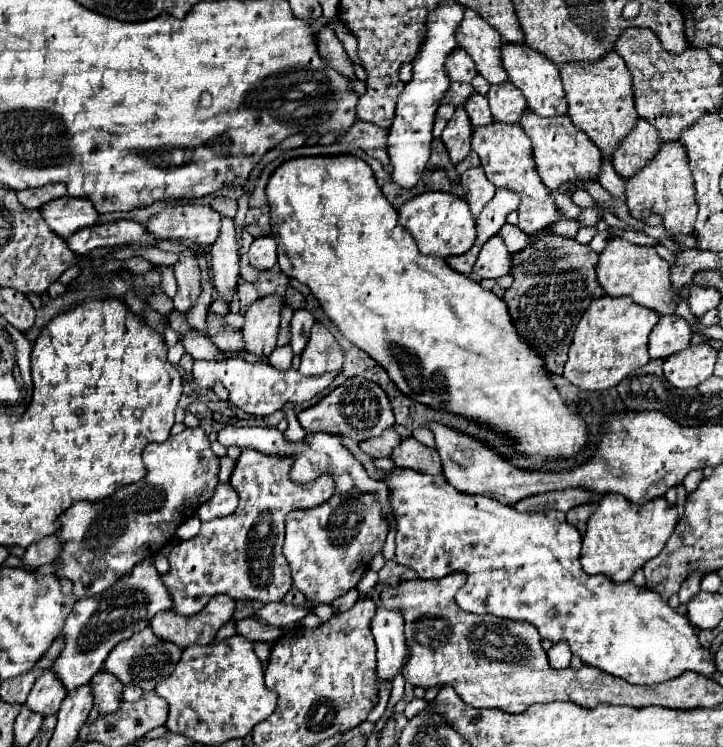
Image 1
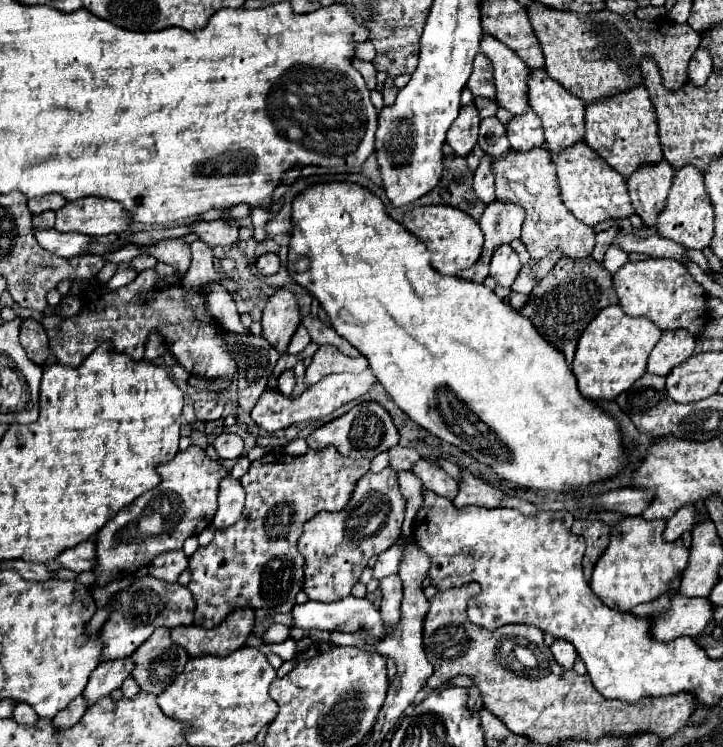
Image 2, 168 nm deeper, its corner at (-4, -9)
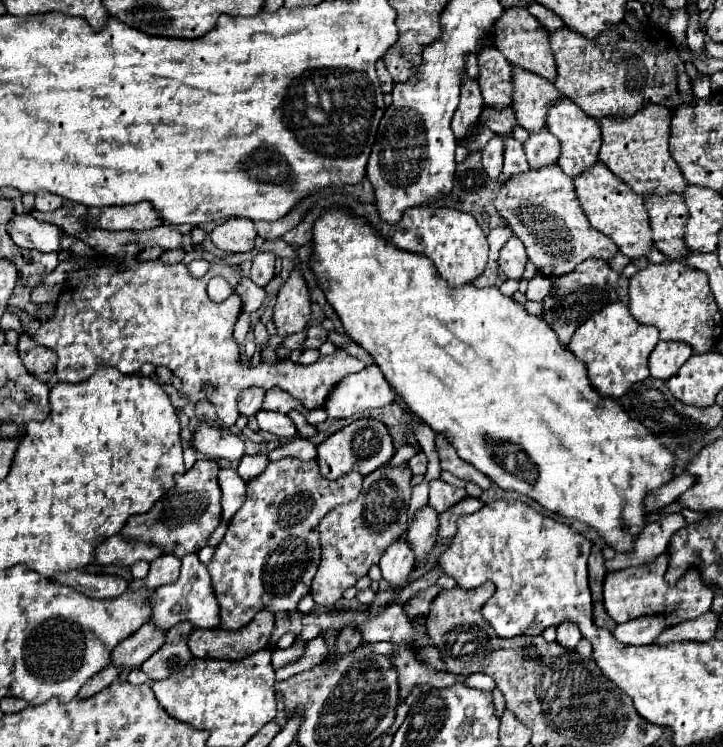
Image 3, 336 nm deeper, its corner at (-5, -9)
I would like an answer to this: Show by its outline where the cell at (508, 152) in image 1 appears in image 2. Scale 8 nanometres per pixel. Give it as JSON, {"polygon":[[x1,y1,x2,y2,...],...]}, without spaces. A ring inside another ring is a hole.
{"polygon":[[545,148,537,150,509,150,503,158,493,158,491,164,495,176,495,194,497,200,515,202,529,210,525,216,521,240,527,246,531,258,543,258,555,248,563,250,567,258,587,258,595,246,595,230,581,220,577,220,561,202,555,166]]}

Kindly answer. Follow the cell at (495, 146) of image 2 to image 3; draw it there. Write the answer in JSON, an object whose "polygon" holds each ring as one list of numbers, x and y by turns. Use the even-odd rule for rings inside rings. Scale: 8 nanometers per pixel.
{"polygon":[[504,138,504,180,516,176,516,174,522,174,524,170,530,170,528,168,528,160,524,158,524,148,522,144,516,140,516,138]]}

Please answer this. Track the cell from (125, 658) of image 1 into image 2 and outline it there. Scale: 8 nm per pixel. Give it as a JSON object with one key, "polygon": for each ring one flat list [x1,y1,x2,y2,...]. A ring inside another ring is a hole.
{"polygon":[[157,628,131,658,135,662,131,678,143,692,159,696,183,672,189,654,171,642,167,628]]}

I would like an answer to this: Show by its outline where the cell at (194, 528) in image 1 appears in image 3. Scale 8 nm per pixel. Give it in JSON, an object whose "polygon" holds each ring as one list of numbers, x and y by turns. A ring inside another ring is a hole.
{"polygon":[[188,554,182,558,182,572,174,584,160,586,152,594,152,622,158,628,172,628,178,622,192,622,196,628,216,628,220,626,218,602,212,590,212,578,208,568,198,560,196,554]]}

